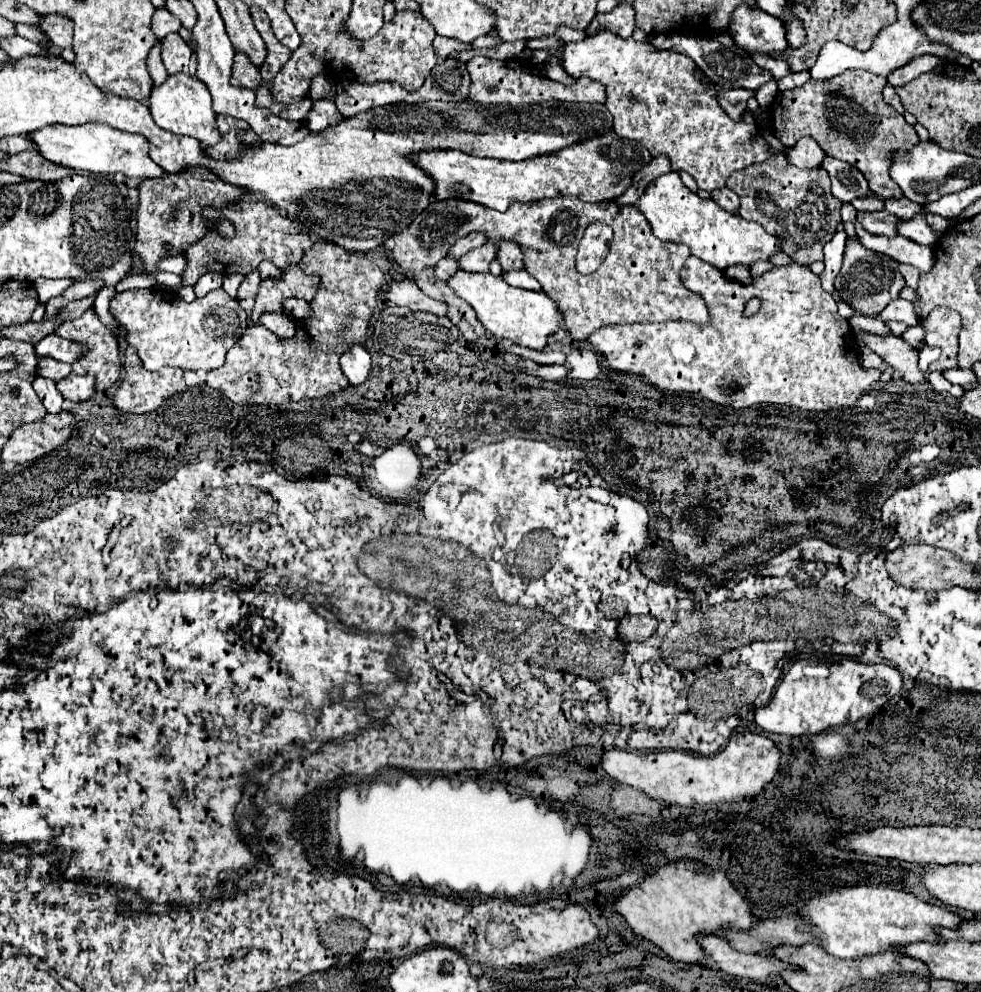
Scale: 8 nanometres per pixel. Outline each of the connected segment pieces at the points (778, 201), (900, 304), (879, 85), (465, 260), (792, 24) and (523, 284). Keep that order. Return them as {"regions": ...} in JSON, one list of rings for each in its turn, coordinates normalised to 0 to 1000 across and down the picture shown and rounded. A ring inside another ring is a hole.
{"regions":[[[[799,154],[783,158],[779,164],[769,164],[756,172],[742,178],[740,189],[754,199],[752,217],[760,223],[775,225],[785,237],[795,241],[795,251],[813,267],[826,267],[838,263],[838,249],[852,235],[852,225],[856,225],[856,203],[846,195],[846,180],[840,170],[813,170],[801,162]]],[[[913,301],[913,303],[907,303],[905,309],[899,314],[899,324],[922,324],[926,328],[934,328],[936,322],[932,320],[932,314],[930,314],[930,307],[928,303],[922,303],[922,301]]],[[[869,70],[854,78],[842,82],[826,80],[818,88],[793,94],[787,108],[795,106],[799,110],[789,136],[797,146],[809,146],[815,138],[824,136],[834,142],[838,152],[850,160],[862,162],[881,174],[887,191],[893,199],[907,201],[919,199],[919,193],[905,176],[907,154],[917,148],[928,150],[928,146],[936,144],[936,136],[930,126],[922,122],[901,100],[899,90],[903,80],[891,76],[883,70]]],[[[495,245],[487,251],[481,251],[477,255],[473,255],[469,261],[467,261],[467,267],[469,271],[473,273],[483,273],[483,275],[495,275],[497,273],[497,267],[499,263],[506,259],[506,251],[504,251],[504,245]]],[[[809,17],[803,19],[803,41],[813,47],[818,41],[820,41],[820,29],[813,25],[813,21],[809,21]]],[[[512,273],[512,279],[524,289],[544,291],[544,293],[548,293],[548,289],[550,289],[550,285],[544,283],[544,279],[540,279],[536,273]]]]}

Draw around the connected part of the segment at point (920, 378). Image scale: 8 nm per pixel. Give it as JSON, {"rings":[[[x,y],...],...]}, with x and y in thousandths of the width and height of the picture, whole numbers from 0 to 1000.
{"rings":[[[873,334],[873,338],[879,340],[879,344],[877,344],[879,348],[887,350],[905,368],[915,372],[926,386],[946,384],[944,376],[936,372],[936,352],[926,348],[919,340],[913,340],[913,338],[895,340],[895,338],[887,338],[887,336],[881,336],[881,334]]]}

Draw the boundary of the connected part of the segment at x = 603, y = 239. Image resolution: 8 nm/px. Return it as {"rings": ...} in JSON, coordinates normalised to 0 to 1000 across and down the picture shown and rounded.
{"rings":[[[601,225],[595,231],[593,243],[587,255],[587,271],[591,277],[601,277],[614,267],[620,255],[622,243],[624,243],[624,231],[616,225]]]}

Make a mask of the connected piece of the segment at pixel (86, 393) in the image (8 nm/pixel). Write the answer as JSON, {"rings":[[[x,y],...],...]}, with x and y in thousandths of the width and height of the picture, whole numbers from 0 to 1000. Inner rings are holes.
{"rings":[[[71,376],[67,382],[59,384],[57,390],[59,390],[59,394],[63,396],[65,402],[75,404],[75,406],[90,404],[98,396],[98,392],[96,392],[96,380],[92,380],[92,378],[84,378],[82,380],[77,376]]]}

